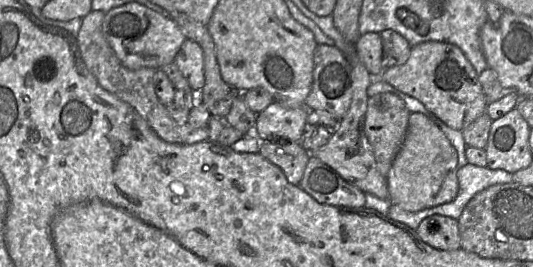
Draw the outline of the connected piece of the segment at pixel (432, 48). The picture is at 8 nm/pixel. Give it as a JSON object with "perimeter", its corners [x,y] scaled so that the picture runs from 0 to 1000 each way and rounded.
{"perimeter":[[[801,154],[775,172],[758,236],[722,255],[711,292],[758,352],[792,382],[839,472],[869,491],[912,419],[916,393],[897,285],[899,277],[861,176],[835,157]]]}

